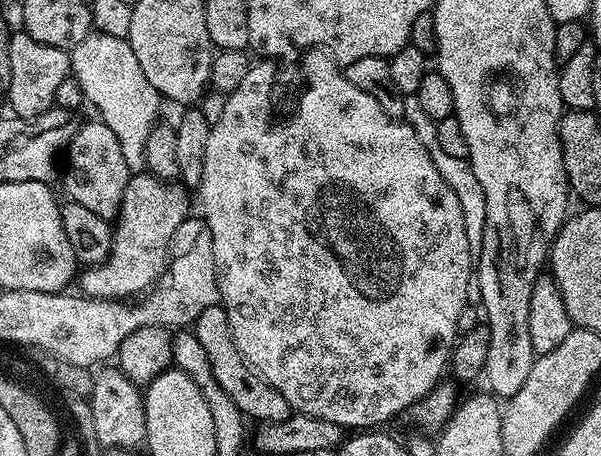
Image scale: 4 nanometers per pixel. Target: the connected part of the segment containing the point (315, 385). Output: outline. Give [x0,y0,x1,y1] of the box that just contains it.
[199,48,475,428]

